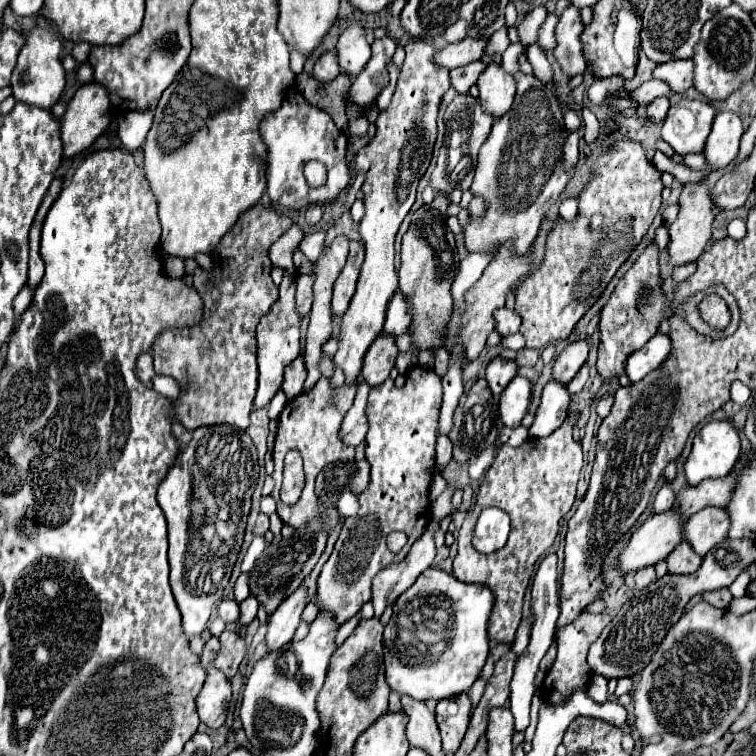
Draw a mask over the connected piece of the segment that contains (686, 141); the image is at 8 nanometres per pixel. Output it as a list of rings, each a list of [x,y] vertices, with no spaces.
[[[683,99],[669,109],[663,121],[661,137],[679,155],[701,153],[705,147],[705,139],[711,131],[715,113],[717,111],[713,109],[711,103]]]

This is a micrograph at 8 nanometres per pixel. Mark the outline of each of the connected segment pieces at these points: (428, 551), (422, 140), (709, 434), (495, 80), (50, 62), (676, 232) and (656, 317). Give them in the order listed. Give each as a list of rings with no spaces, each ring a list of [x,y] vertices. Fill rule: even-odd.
[[[431,521],[423,537],[411,547],[407,557],[401,563],[393,563],[381,569],[371,587],[371,603],[375,607],[375,617],[381,617],[387,605],[393,605],[401,593],[405,593],[415,579],[433,563],[435,557],[435,543],[433,533],[439,527],[439,521]]]
[[[413,39],[405,45],[405,51],[407,55],[393,101],[389,109],[383,111],[375,121],[375,139],[367,147],[363,147],[355,159],[355,171],[367,173],[367,181],[361,187],[365,195],[365,217],[361,219],[359,227],[367,255],[357,281],[357,291],[341,319],[339,349],[333,357],[335,367],[343,369],[345,373],[345,385],[357,383],[357,375],[363,367],[363,357],[377,335],[383,331],[387,305],[397,291],[397,271],[393,265],[395,235],[401,221],[415,203],[419,179],[431,161],[433,143],[437,137],[435,119],[439,103],[443,93],[451,87],[449,69],[443,69],[431,61],[431,53],[437,51],[431,43]]]
[[[709,421],[693,439],[693,449],[685,461],[689,485],[699,485],[709,477],[727,477],[741,455],[739,431],[731,421]]]
[[[489,63],[489,67],[479,75],[479,103],[485,113],[491,113],[495,119],[503,117],[515,97],[515,79],[503,67]]]
[[[39,15],[37,25],[27,31],[27,45],[21,49],[21,55],[13,69],[11,87],[15,101],[37,105],[41,109],[51,109],[59,101],[61,91],[65,87],[65,69],[61,65],[59,53],[61,53],[61,41],[55,35],[55,27]]]
[[[687,183],[683,187],[683,193],[679,197],[679,215],[675,223],[669,227],[669,263],[671,265],[685,265],[697,261],[697,257],[705,251],[705,247],[711,241],[711,223],[715,219],[715,211],[711,205],[709,191],[705,183]]]
[[[649,245],[645,253],[639,257],[639,261],[625,273],[625,277],[615,287],[613,295],[609,297],[607,305],[601,311],[601,323],[599,323],[599,361],[597,371],[603,377],[605,383],[609,383],[611,377],[619,377],[625,373],[625,361],[627,357],[645,345],[649,341],[659,323],[671,315],[671,305],[665,301],[661,293],[661,277],[659,277],[659,249],[655,245]]]

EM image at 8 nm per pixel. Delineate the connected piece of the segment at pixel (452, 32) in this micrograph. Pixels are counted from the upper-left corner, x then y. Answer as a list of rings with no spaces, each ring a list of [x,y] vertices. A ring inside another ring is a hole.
[[[459,19],[457,23],[453,23],[447,31],[445,31],[445,41],[447,43],[459,43],[461,39],[465,39],[465,35],[467,35],[467,23],[463,21],[463,19]]]

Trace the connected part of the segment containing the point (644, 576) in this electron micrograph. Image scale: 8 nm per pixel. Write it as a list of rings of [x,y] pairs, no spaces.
[[[653,567],[639,569],[639,573],[635,573],[635,585],[637,585],[637,589],[645,589],[653,581],[655,581],[655,569]]]

